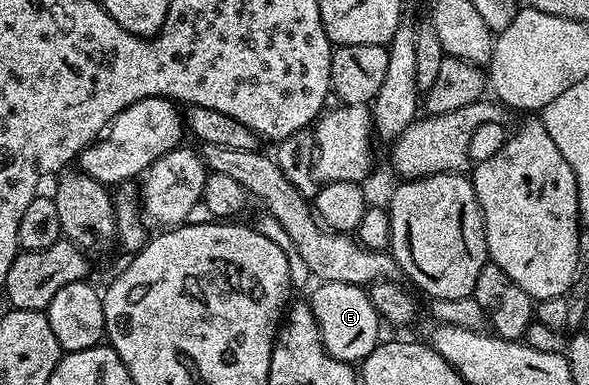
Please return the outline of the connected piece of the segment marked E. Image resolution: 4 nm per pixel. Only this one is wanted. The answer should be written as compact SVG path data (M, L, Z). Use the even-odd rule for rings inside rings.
M324 280L316 283L310 292L309 303L328 356L348 362L362 362L381 342L379 311L373 306L368 289L349 282Z

